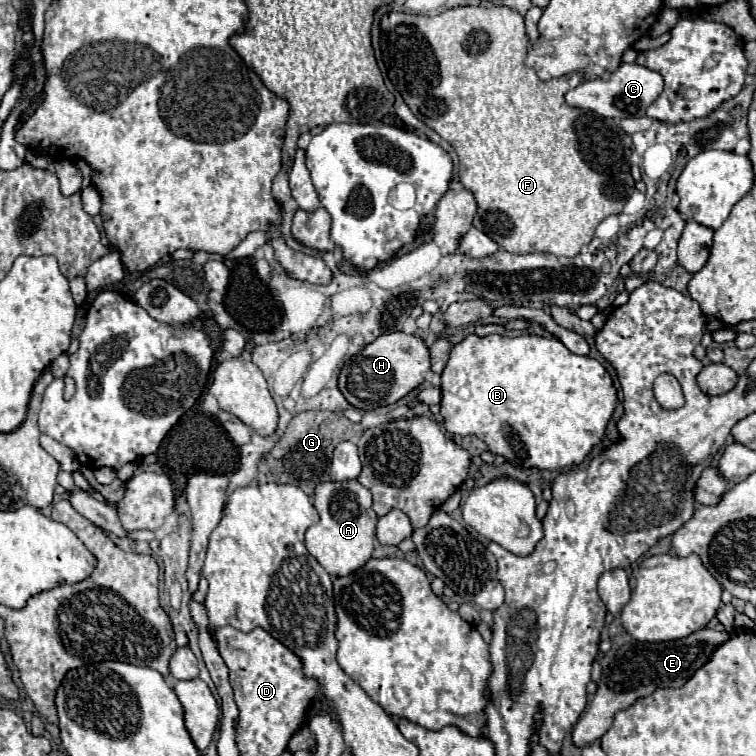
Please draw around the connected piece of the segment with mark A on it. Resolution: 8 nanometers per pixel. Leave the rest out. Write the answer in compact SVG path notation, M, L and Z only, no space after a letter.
M356 479L344 483L320 483L314 491L314 507L320 521L306 531L306 549L310 555L316 557L332 577L346 577L366 565L374 553L374 529L378 521L378 515L372 509L370 491Z

